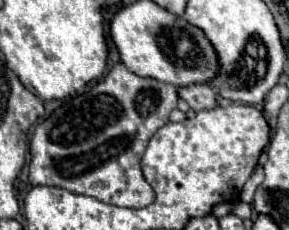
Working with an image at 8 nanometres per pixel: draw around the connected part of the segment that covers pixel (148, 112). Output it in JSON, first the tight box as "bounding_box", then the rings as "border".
{"bounding_box":[30,63,178,207],"border":[[[122,63],[114,65],[108,77],[88,91],[88,97],[86,93],[78,93],[74,95],[74,99],[70,97],[48,119],[36,125],[34,137],[30,139],[30,155],[34,159],[30,161],[30,185],[52,185],[68,189],[70,193],[90,195],[102,203],[110,203],[116,207],[148,207],[156,195],[142,175],[140,159],[148,147],[150,137],[168,123],[168,115],[176,107],[176,103],[178,93],[174,85],[138,77],[130,73]]]}

